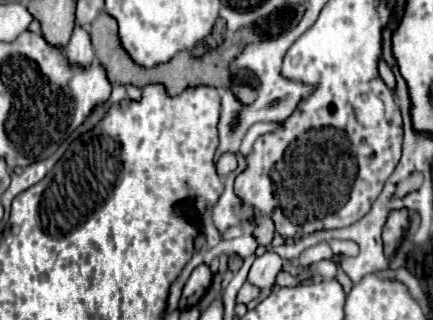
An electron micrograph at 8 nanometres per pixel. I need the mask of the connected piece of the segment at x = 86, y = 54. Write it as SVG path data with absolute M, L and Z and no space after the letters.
M80 26L74 28L70 44L64 48L64 56L72 66L80 66L80 68L88 68L94 62L94 50L90 44L90 36L84 28Z

